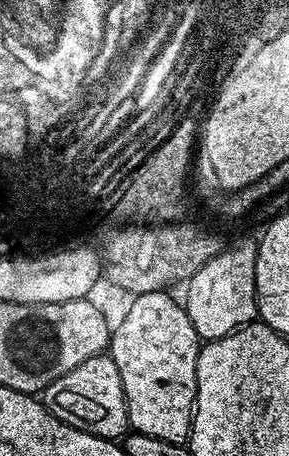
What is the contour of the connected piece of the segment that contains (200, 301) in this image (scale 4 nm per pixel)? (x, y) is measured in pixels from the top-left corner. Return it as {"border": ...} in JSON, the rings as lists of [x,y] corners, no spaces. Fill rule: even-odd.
{"border":[[[252,239],[242,240],[235,248],[223,247],[208,263],[200,266],[185,285],[184,307],[199,341],[219,340],[245,324],[255,323],[258,298],[254,295],[258,245]]]}

